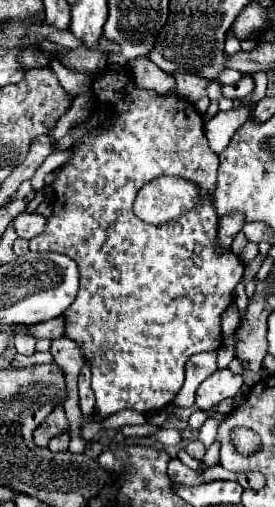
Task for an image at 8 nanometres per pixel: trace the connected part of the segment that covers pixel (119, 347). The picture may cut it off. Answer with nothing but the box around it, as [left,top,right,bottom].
[30,69,244,417]

